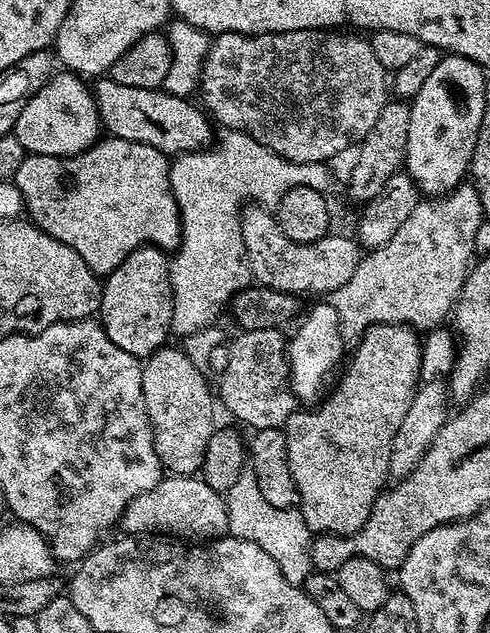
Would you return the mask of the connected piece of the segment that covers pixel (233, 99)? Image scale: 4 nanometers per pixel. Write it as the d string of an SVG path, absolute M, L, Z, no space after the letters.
M297 29L296 31L265 33L264 35L225 33L214 36L210 40L210 47L203 63L203 72L200 74L198 90L201 94L203 93L202 106L220 128L244 131L245 134L253 137L261 145L265 145L273 153L294 163L327 163L334 155L341 154L346 147L354 148L362 143L369 133L369 129L373 129L377 117L381 117L381 109L385 108L389 100L389 73L381 65L381 61L377 61L377 56L371 48L370 38L359 33L344 33L339 29L324 29L322 31Z

